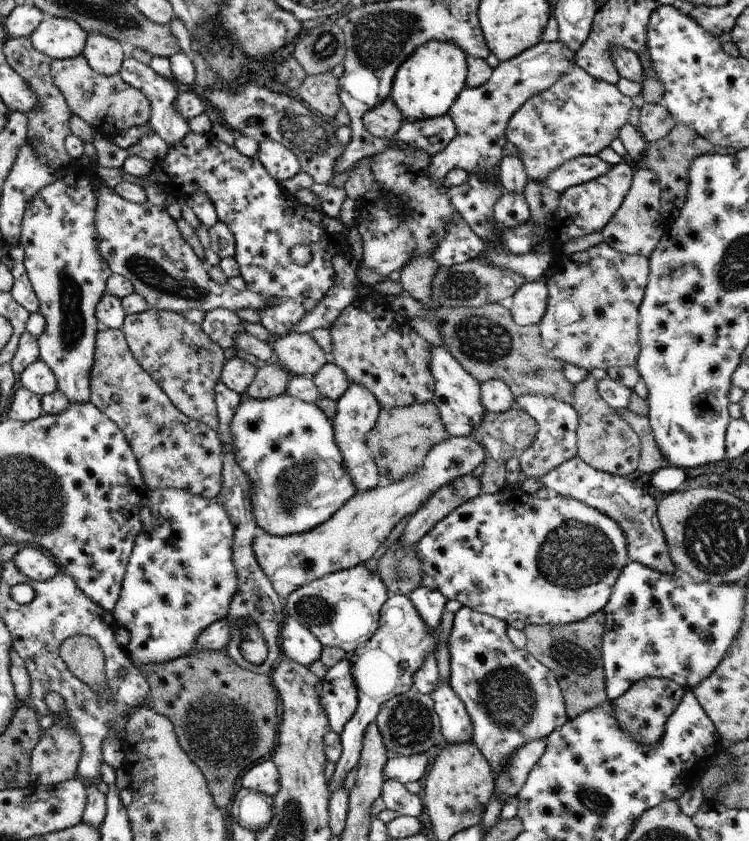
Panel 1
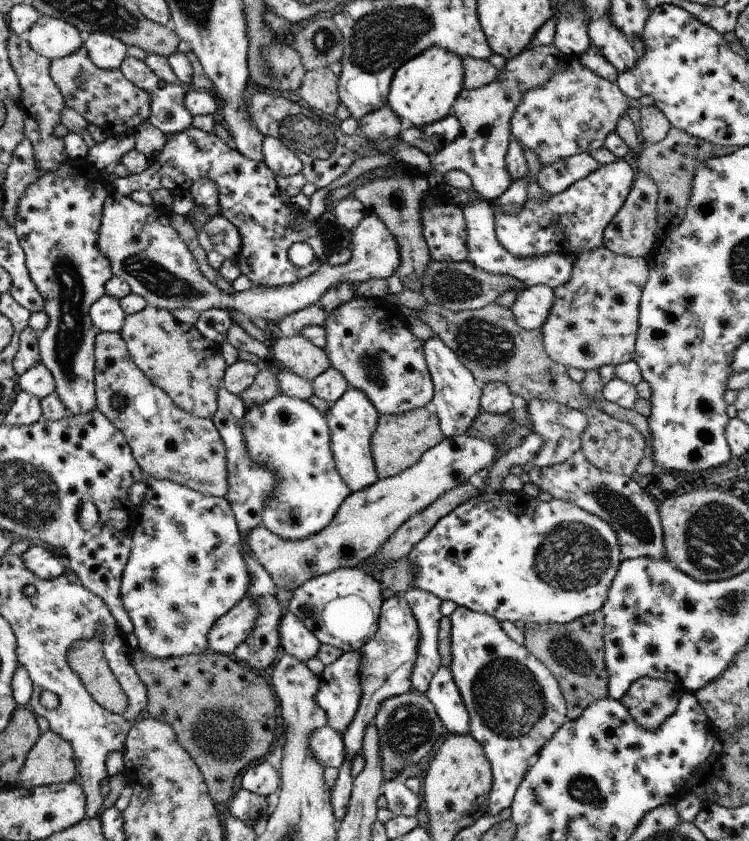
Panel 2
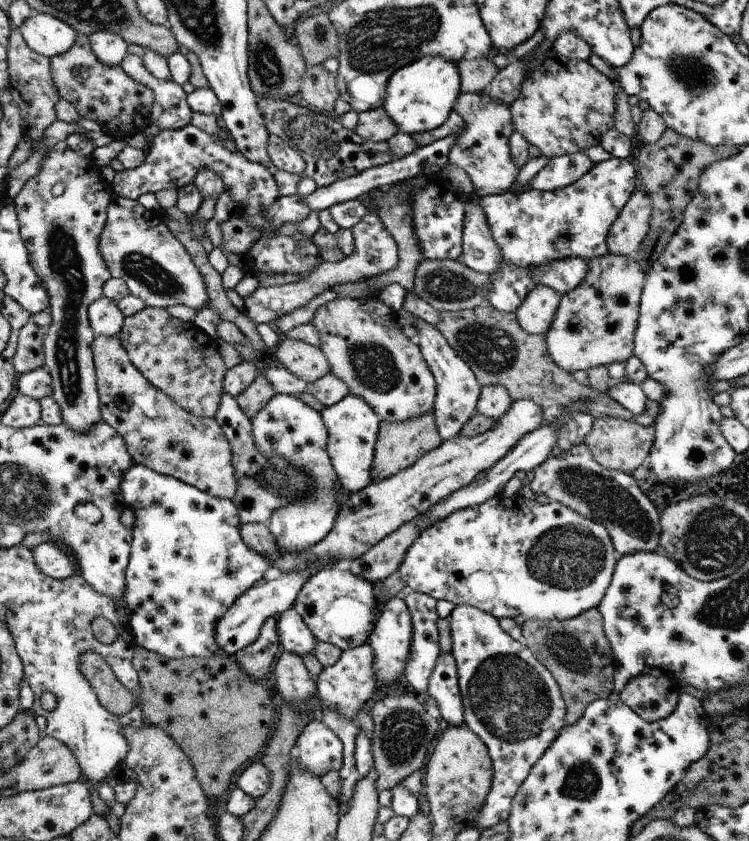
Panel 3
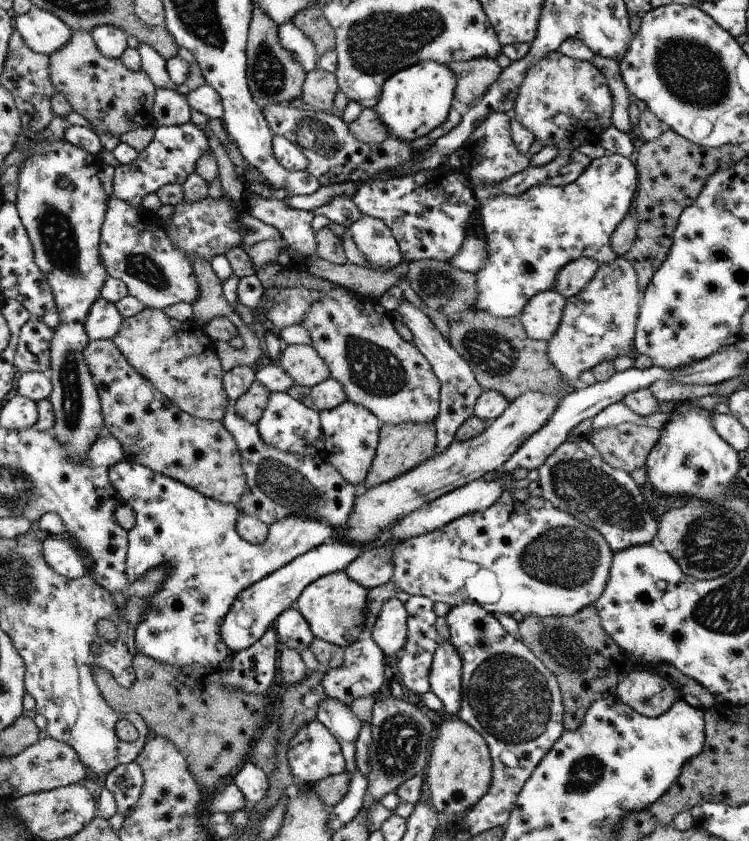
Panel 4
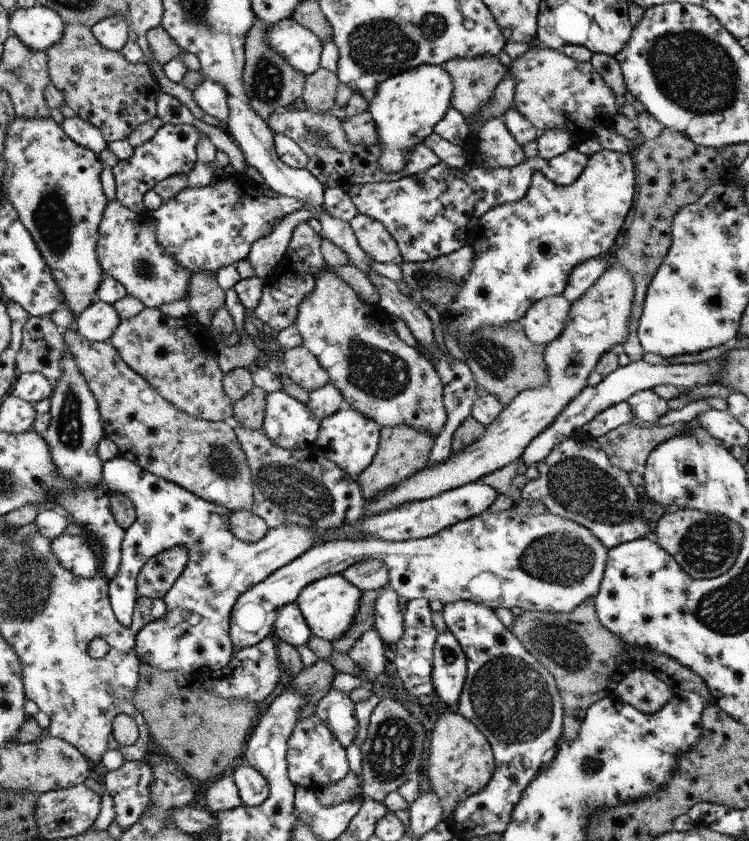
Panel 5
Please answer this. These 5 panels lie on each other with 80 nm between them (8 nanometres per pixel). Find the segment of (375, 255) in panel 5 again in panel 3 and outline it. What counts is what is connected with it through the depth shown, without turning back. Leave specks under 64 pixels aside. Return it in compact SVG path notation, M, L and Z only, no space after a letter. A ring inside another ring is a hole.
M370 212L362 220L351 228L355 239L354 250L350 256L345 256L339 261L324 261L302 279L297 282L287 283L278 286L259 286L253 290L245 299L243 308L245 313L255 322L256 325L262 322L275 322L285 314L294 312L297 308L303 307L307 302L315 299L324 291L330 290L336 284L347 282L360 282L366 279L386 274L392 270L402 259L402 253L393 236L386 230L380 217Z

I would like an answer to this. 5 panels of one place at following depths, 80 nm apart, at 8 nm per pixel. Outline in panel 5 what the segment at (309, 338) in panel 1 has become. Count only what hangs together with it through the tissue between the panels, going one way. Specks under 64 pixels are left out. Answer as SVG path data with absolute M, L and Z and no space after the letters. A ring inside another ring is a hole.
M303 344L294 349L281 351L280 364L281 371L308 392L319 389L331 380L319 358L316 358L316 355Z

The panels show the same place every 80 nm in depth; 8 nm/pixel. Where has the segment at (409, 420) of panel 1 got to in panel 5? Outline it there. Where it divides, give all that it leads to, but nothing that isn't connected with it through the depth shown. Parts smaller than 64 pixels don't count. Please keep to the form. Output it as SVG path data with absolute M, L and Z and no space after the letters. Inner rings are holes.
M408 425L381 428L378 440L379 446L374 460L356 480L365 499L379 497L388 489L394 489L396 485L403 484L420 469L426 468L435 444L435 438L432 435Z

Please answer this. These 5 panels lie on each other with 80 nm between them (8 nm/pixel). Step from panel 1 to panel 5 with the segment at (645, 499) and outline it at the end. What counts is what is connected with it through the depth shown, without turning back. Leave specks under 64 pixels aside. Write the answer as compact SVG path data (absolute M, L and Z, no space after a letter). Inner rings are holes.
M582 433L568 437L536 467L538 478L521 490L524 500L540 500L552 514L587 527L610 550L652 536L648 521L642 517L644 512L630 474L610 461L596 439Z

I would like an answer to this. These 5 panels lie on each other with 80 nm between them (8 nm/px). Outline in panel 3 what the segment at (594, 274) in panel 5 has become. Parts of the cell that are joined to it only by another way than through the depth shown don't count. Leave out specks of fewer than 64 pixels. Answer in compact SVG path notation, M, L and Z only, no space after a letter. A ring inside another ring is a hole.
M566 257L546 263L543 269L534 272L535 281L552 287L561 295L575 289L588 270L587 260L580 257Z

